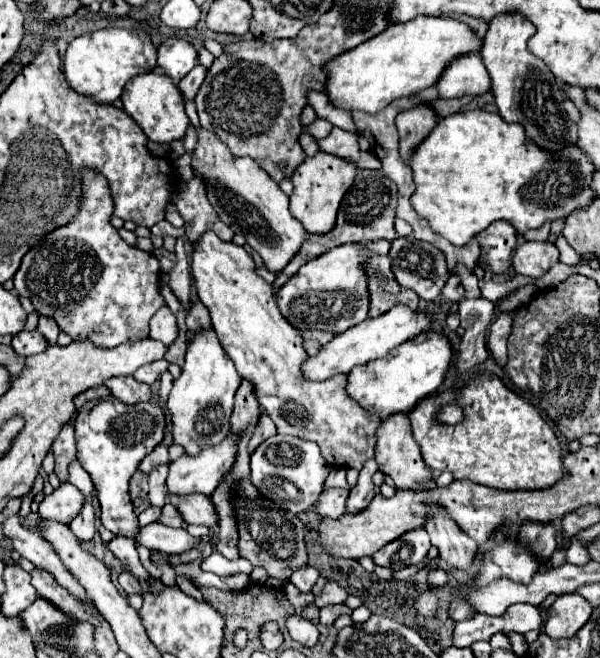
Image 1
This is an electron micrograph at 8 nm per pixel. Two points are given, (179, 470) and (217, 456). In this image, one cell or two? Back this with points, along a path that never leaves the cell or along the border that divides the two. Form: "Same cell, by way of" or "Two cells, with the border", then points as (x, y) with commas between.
Same cell, by way of (199, 465)

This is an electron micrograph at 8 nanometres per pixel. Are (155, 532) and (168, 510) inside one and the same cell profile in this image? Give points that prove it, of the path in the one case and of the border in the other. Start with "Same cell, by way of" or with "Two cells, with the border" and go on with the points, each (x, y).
Two cells, with the border (158, 521), (160, 523), (163, 523), (164, 525), (169, 525), (173, 528), (183, 528), (185, 526)

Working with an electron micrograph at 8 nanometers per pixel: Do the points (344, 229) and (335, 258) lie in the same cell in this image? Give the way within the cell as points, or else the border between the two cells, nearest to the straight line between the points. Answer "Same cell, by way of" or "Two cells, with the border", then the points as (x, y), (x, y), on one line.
Two cells, with the border (308, 263), (308, 261), (326, 254), (326, 251), (330, 251), (330, 249), (349, 243), (370, 241)

